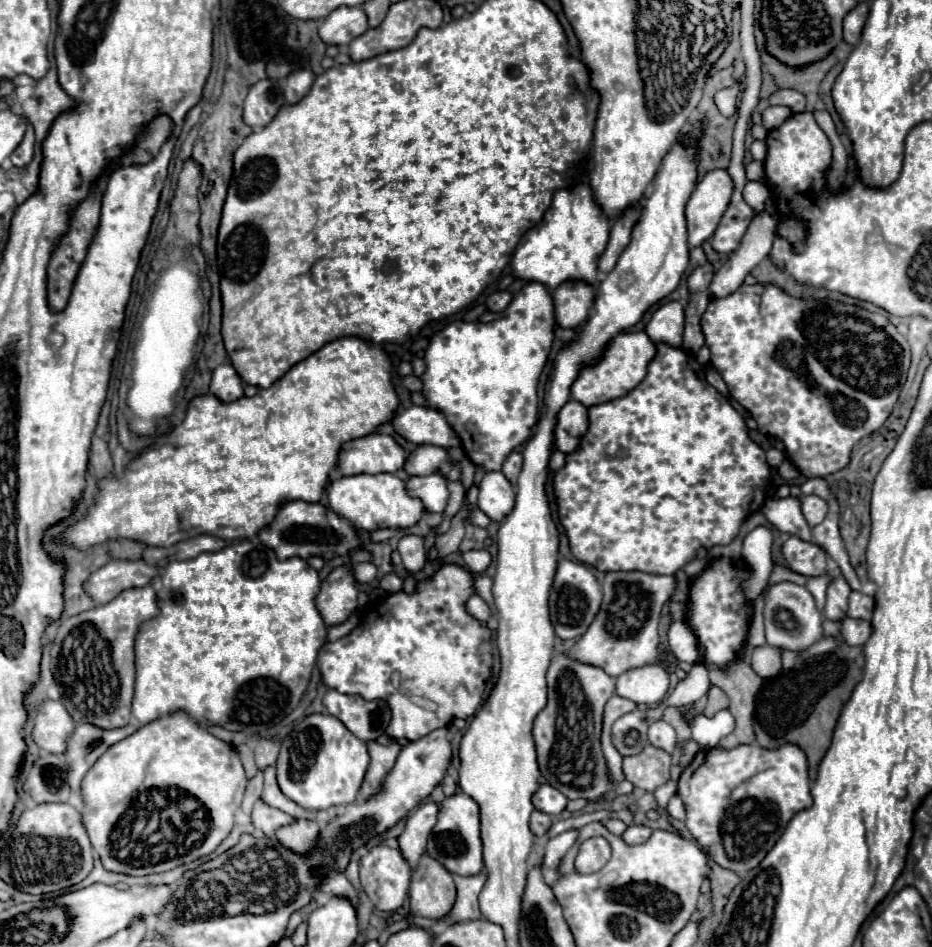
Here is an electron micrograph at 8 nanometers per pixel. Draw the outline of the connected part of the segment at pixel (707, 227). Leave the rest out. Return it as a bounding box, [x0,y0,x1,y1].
[687,170,733,246]

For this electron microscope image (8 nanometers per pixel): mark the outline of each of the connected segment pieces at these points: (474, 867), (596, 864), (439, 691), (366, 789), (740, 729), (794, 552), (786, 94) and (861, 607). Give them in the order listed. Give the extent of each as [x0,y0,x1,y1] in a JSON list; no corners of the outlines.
[[427,792,483,876],[575,838,611,874],[317,564,493,740],[359,740,401,798],[697,646,761,748],[781,536,827,576],[769,90,805,112],[847,592,873,620]]

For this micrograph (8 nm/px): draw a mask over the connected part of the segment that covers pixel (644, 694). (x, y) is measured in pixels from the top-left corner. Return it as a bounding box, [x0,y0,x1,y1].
[617,658,671,704]

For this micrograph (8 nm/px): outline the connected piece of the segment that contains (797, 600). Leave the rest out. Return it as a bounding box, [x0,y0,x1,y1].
[763,582,823,650]

